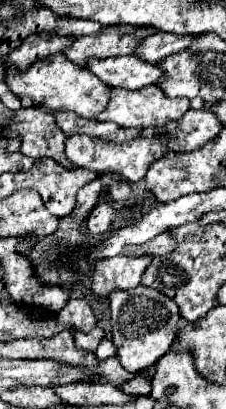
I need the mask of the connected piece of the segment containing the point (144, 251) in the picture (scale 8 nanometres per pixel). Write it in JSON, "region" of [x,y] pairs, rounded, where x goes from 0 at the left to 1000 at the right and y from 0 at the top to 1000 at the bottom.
{"region":[[[708,570],[699,579],[646,589],[646,599],[566,599],[531,623],[735,623],[770,609],[779,589],[761,584],[761,575],[735,575],[735,570]]]}

